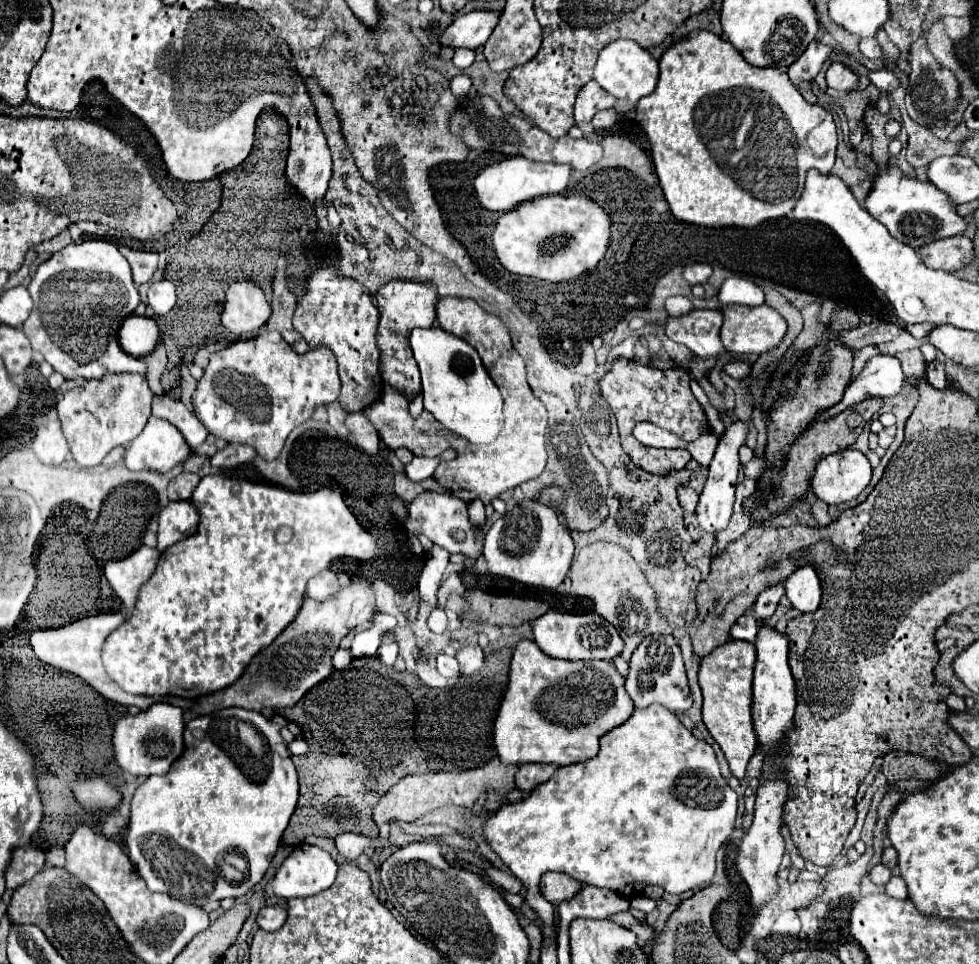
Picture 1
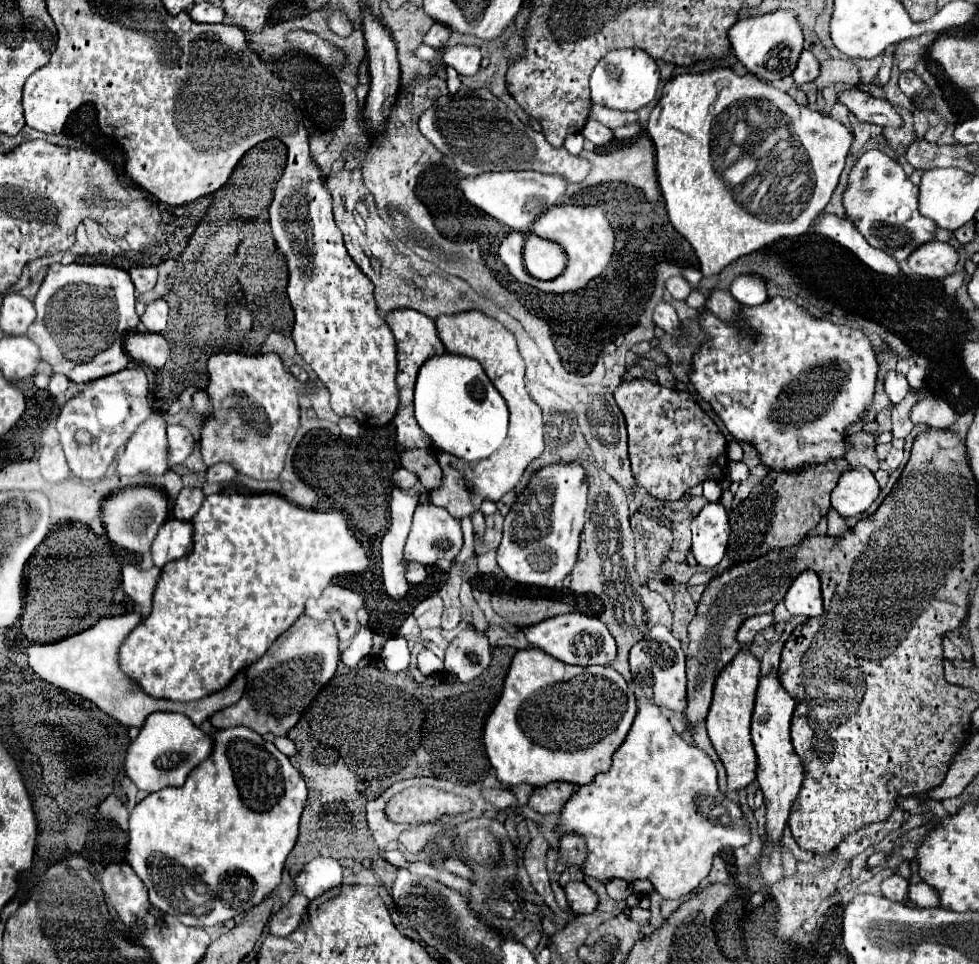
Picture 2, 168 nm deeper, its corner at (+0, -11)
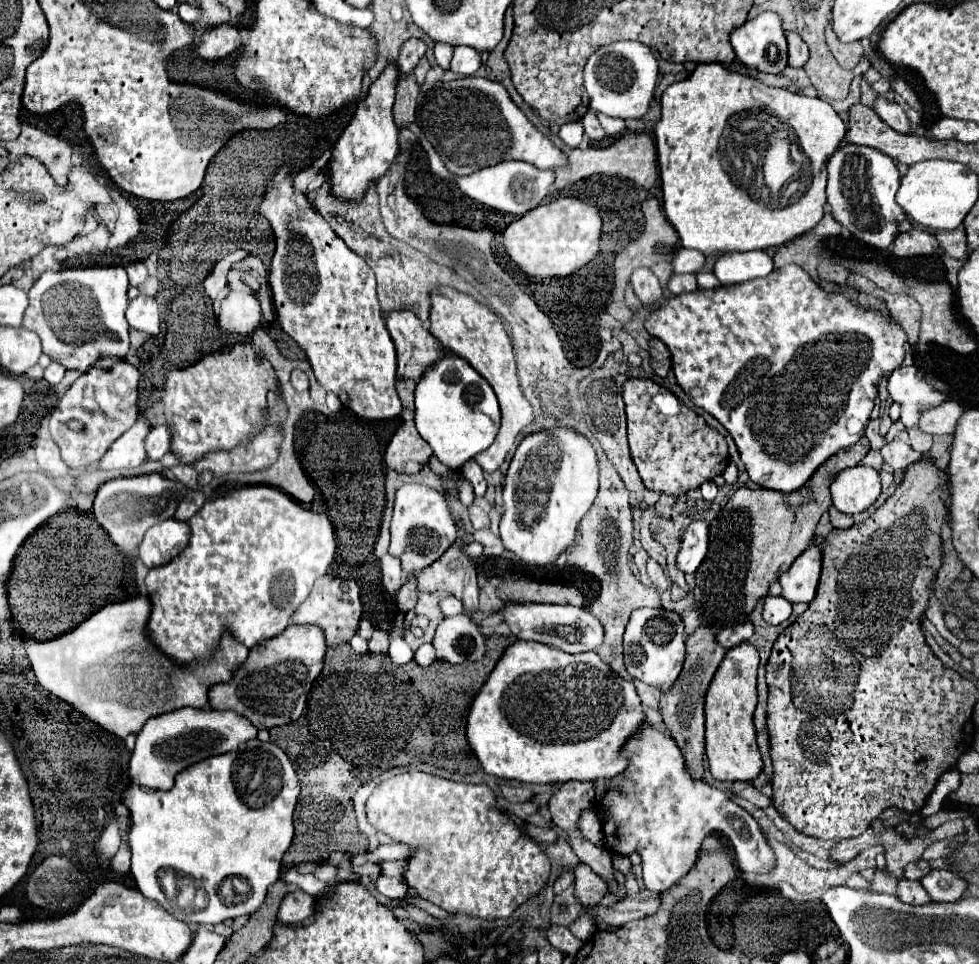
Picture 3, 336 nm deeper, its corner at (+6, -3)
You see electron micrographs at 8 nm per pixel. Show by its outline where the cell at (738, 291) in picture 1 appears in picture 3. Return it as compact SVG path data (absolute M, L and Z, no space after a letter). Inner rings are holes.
M763 250L755 252L723 252L717 258L713 274L721 284L739 284L767 276L773 270L773 258Z

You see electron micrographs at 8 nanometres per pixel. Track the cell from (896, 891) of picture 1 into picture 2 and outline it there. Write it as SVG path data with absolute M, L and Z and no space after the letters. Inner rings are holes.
M913 882L909 884L909 902L921 908L929 908L929 906L937 906L937 892L933 888L929 888L925 882Z

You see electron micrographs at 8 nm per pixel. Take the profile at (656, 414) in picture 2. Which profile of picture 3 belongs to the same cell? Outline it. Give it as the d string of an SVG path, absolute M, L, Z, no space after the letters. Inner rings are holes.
M631 378L623 386L631 456L647 490L681 496L699 488L703 482L713 480L727 468L727 442L687 406L683 406L677 416L663 416L653 404L653 396L659 392L663 392L663 388L653 380Z

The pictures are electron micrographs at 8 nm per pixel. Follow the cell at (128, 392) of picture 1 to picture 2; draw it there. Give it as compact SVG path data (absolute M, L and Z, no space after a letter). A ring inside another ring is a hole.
M133 366L85 384L85 388L63 406L57 418L57 430L61 434L67 464L75 476L83 480L91 480L91 472L97 472L97 480L105 476L117 452L127 444L133 432L153 414L147 394L149 386L145 370L141 366ZM79 430L87 430L91 434L91 442L79 444L75 438Z

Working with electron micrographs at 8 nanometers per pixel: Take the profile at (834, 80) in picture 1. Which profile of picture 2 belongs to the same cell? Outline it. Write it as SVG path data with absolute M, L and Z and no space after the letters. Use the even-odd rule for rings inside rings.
M859 88L837 92L837 100L845 104L861 122L871 122L879 126L901 126L899 114L887 100L873 98L871 94Z

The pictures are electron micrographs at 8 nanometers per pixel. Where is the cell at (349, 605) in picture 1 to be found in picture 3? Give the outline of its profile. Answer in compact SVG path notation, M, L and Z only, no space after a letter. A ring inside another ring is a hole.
M287 626L287 630L249 650L249 656L231 682L209 688L209 704L215 710L235 710L249 718L255 728L275 728L295 722L305 706L313 680L323 668L325 636L317 626Z

